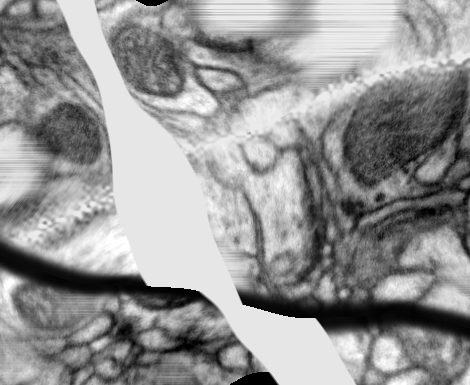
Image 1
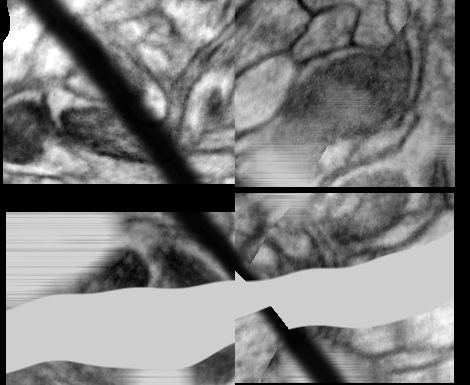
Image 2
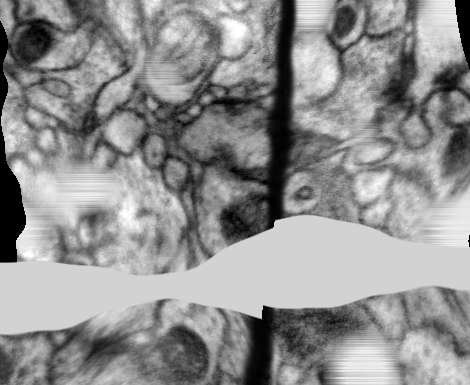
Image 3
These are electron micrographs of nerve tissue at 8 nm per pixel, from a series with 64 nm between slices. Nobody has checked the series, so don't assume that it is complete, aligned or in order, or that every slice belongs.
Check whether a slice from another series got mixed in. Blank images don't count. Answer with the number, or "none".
none

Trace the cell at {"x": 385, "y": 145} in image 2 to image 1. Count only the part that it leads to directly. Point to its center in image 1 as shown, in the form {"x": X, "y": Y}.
{"x": 433, "y": 167}

